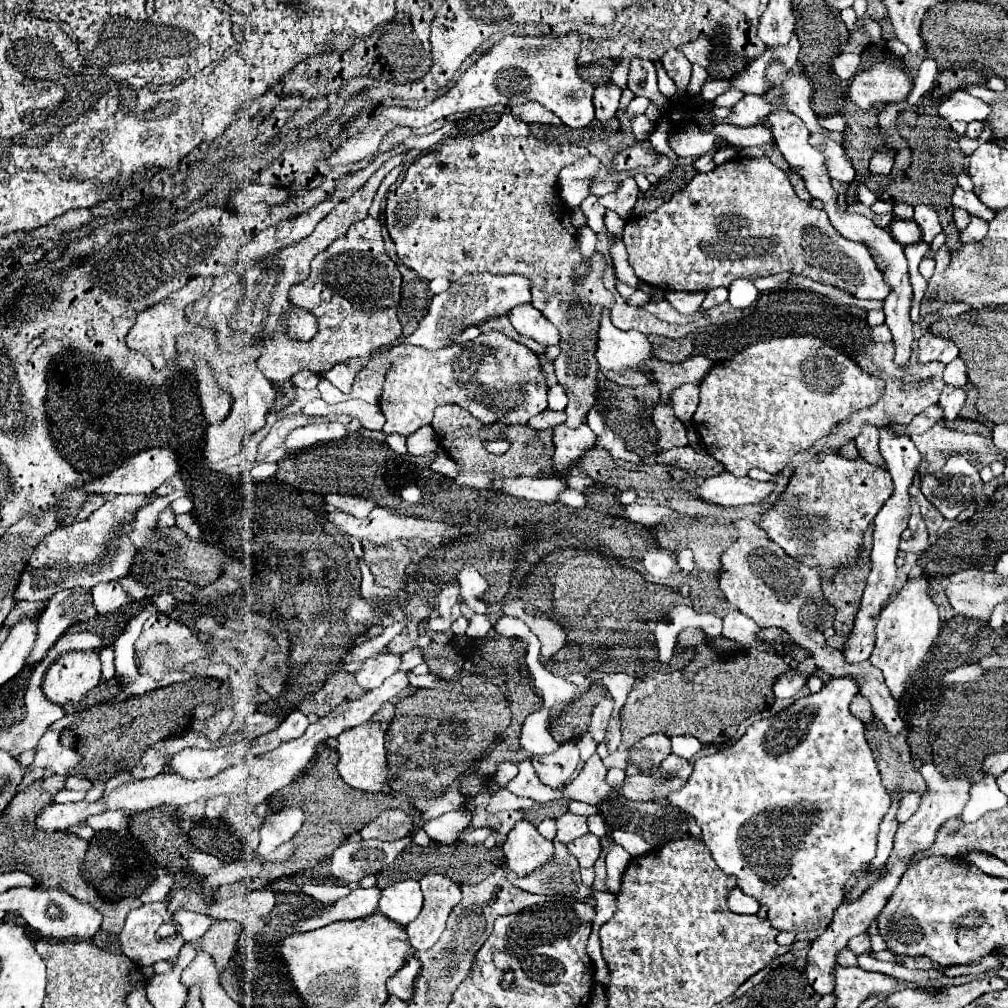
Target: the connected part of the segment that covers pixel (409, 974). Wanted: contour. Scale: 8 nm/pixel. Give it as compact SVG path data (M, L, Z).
M409 957L409 961L405 963L405 969L399 969L389 979L389 985L387 985L389 993L403 999L403 1001L409 1001L415 991L415 977L419 973L419 967L421 967L421 963L415 957Z

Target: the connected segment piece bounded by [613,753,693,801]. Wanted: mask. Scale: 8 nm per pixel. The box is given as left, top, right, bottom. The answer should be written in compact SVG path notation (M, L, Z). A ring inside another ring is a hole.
M671 753L653 775L627 777L623 787L614 787L613 790L635 801L655 801L657 797L667 797L669 793L679 791L681 785L687 783L691 771L693 765L687 759Z

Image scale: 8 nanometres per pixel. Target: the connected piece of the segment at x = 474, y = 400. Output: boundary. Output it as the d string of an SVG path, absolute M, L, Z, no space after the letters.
M499 331L483 333L473 341L459 343L453 347L445 347L439 351L425 351L421 347L411 345L395 345L391 347L393 365L385 375L385 387L381 397L381 409L387 417L383 431L411 435L419 427L429 425L433 421L433 411L439 405L459 405L469 411L473 417L481 419L485 425L503 423L503 425L527 425L527 421L547 409L547 385L539 369L539 359L525 345L511 341Z

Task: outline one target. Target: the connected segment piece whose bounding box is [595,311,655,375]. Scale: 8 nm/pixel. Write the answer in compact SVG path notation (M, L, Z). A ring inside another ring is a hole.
M605 311L601 319L595 357L603 369L611 369L617 373L637 371L643 375L651 375L651 371L645 371L643 365L655 359L653 347L645 339L645 335L639 331L617 329L609 321L609 311Z

